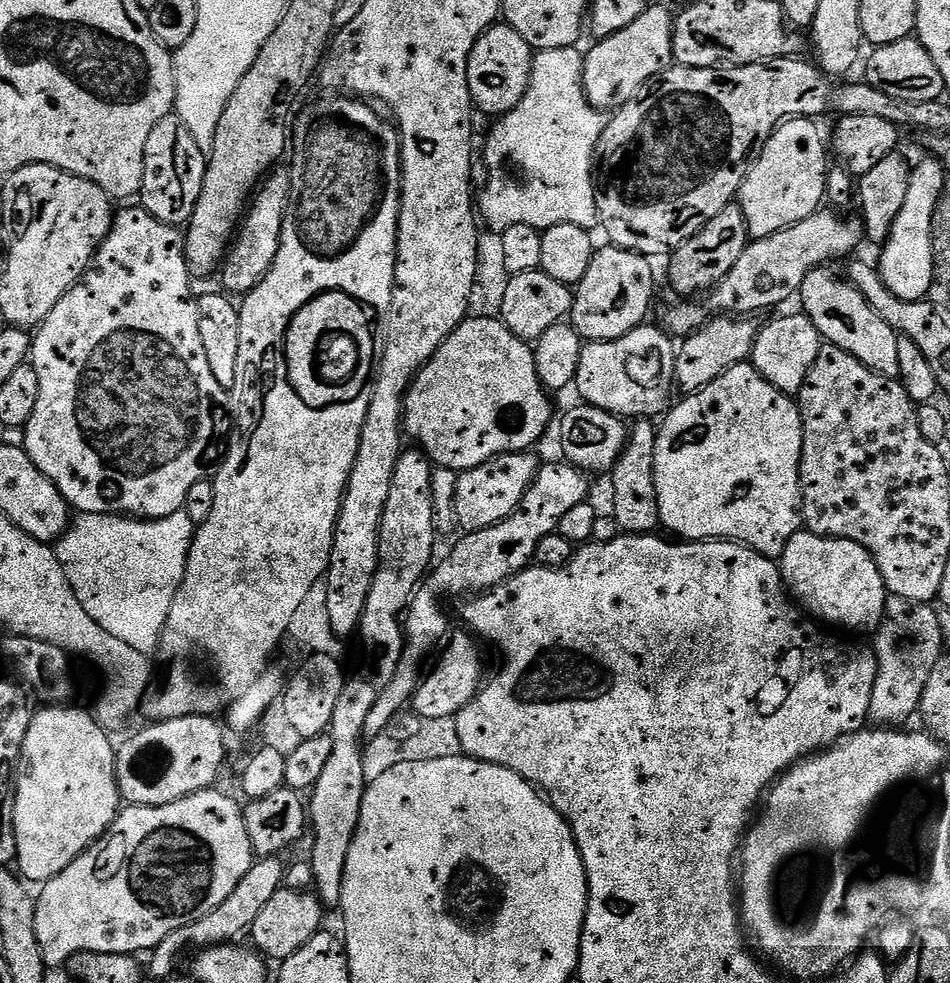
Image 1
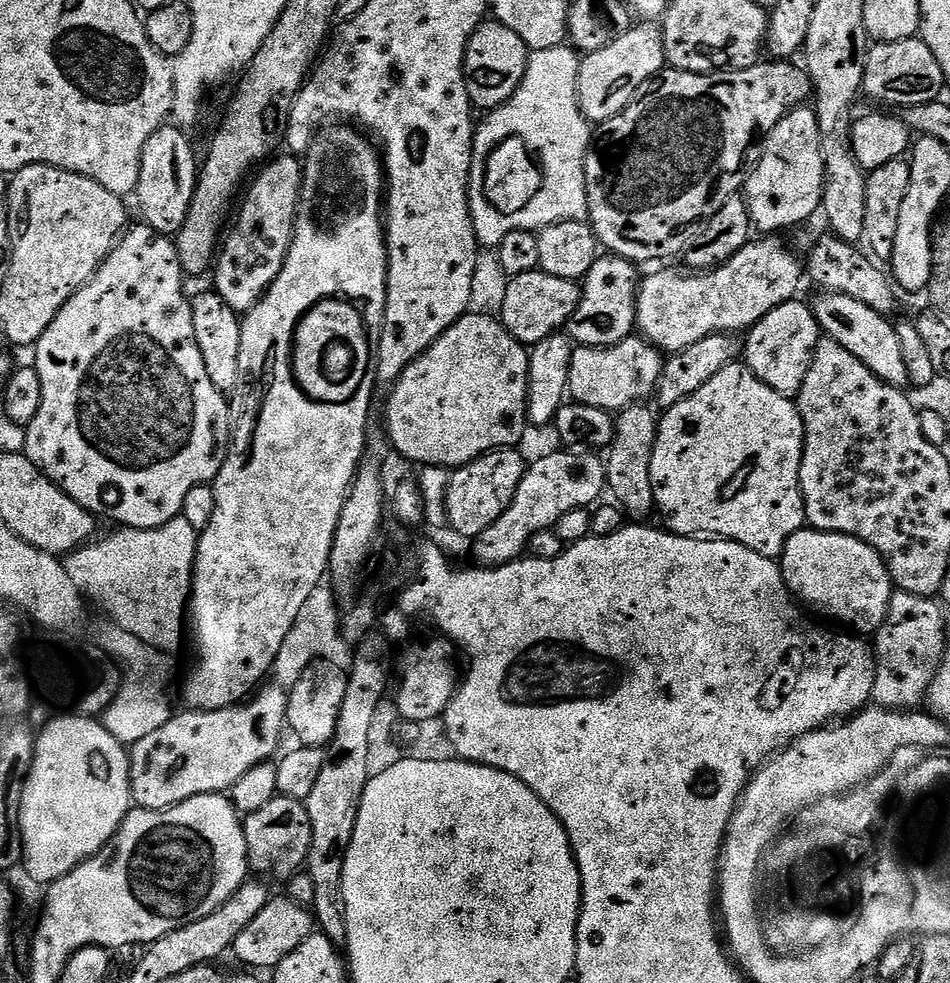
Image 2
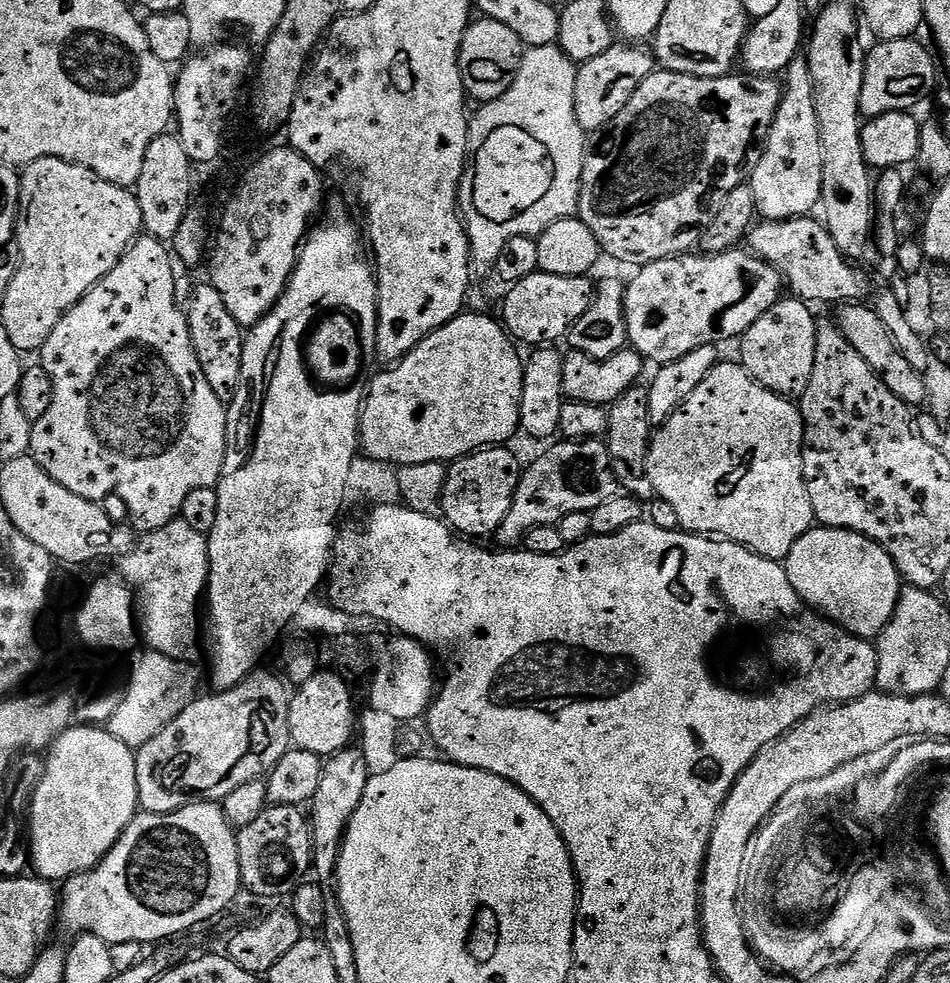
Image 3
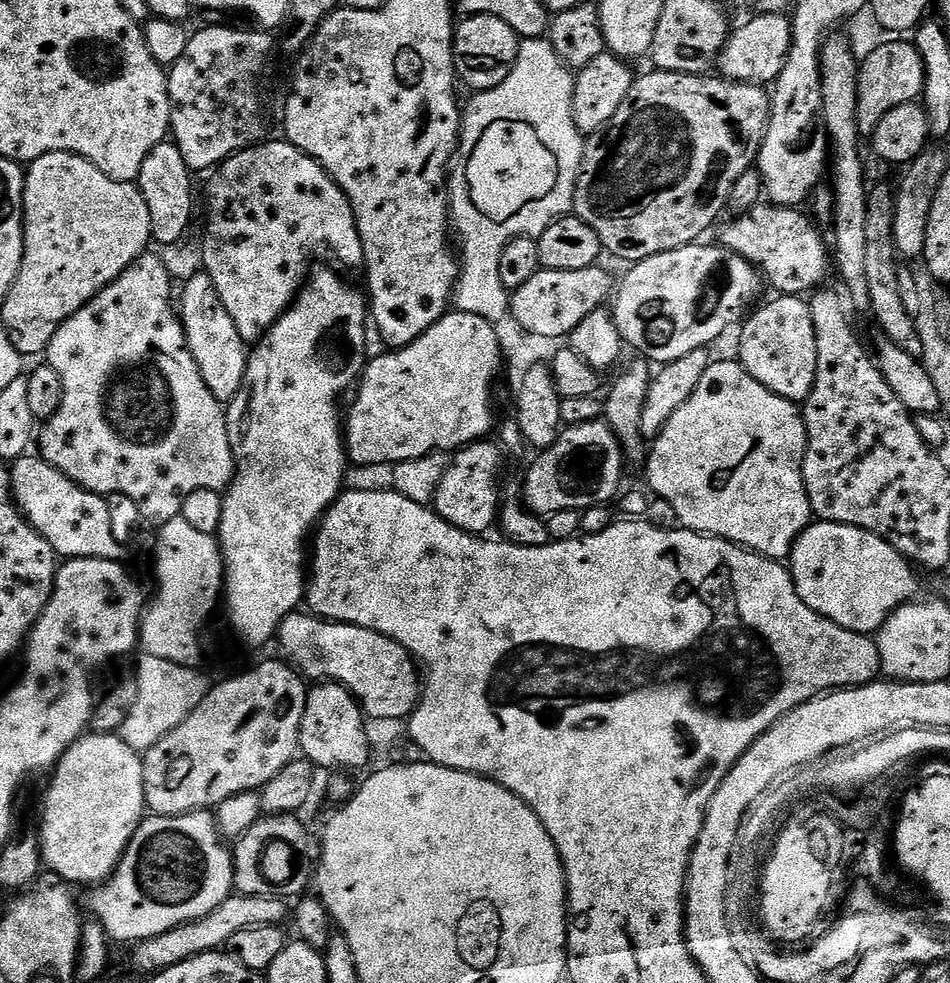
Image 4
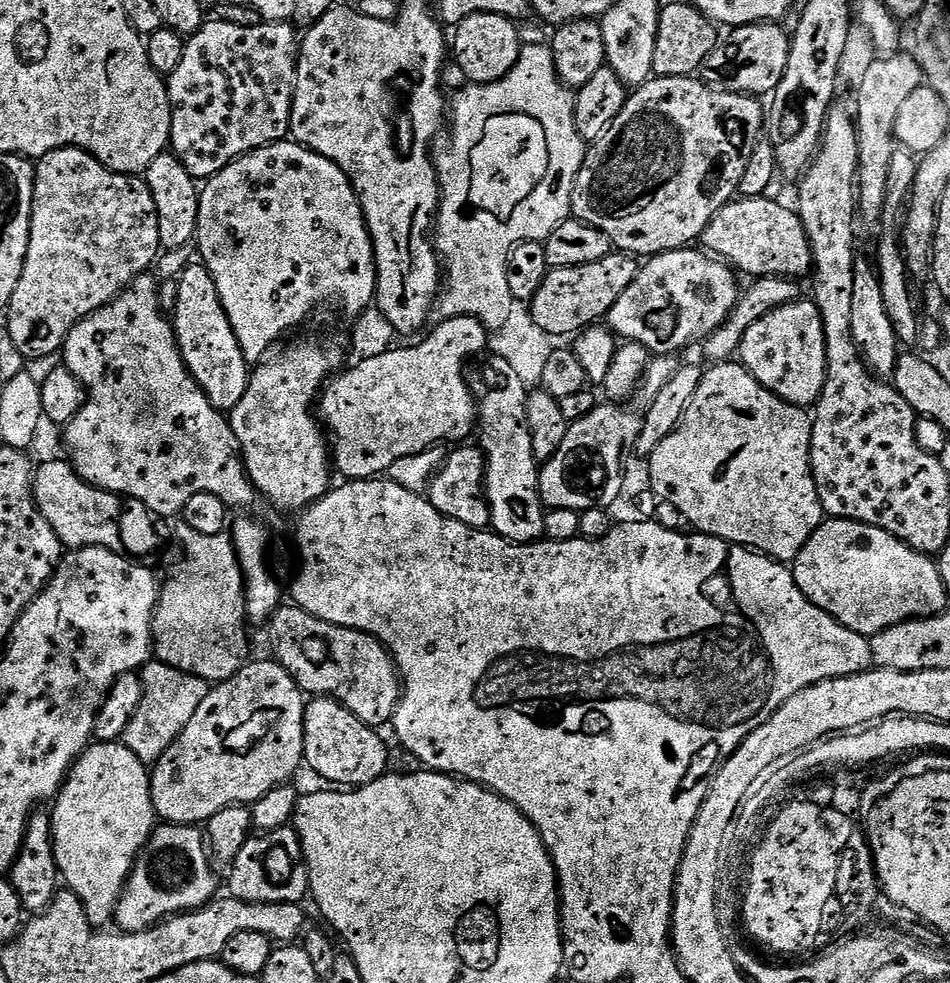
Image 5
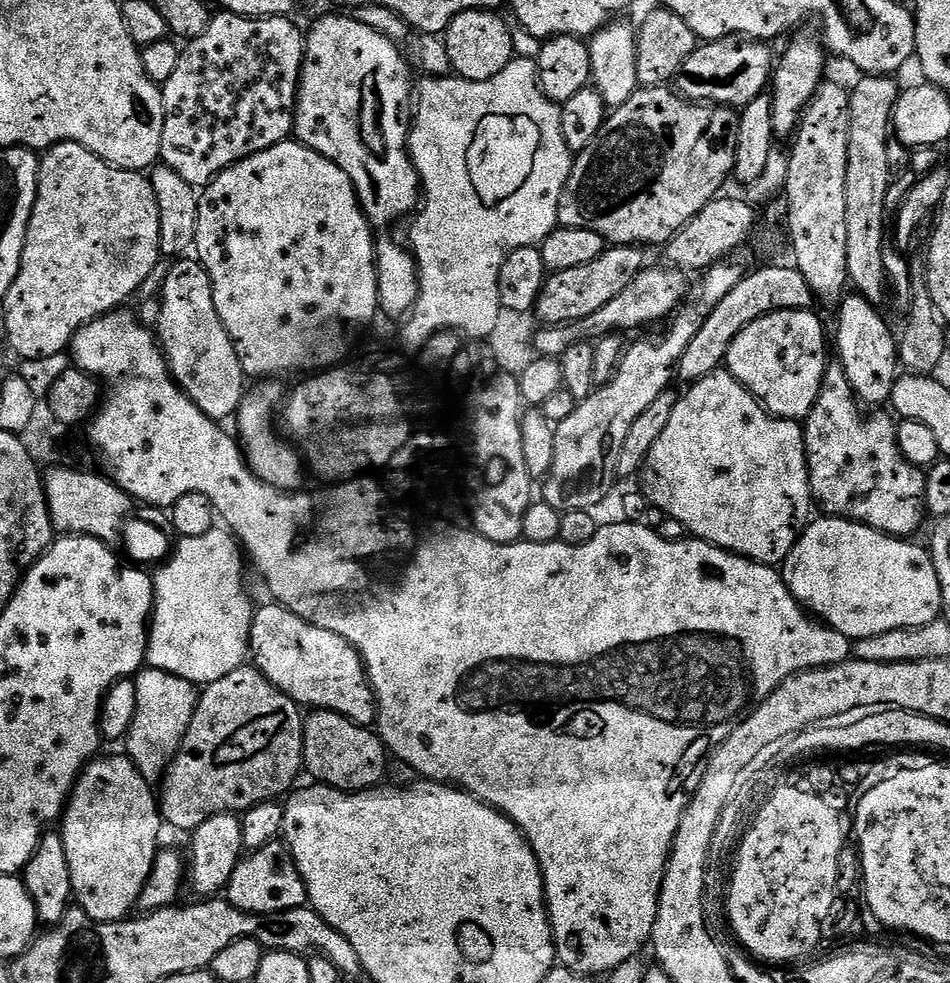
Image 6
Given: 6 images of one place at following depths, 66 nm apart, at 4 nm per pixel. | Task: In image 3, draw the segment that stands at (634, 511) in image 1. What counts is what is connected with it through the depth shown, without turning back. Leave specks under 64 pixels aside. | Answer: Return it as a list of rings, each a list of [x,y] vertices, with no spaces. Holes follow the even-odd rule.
[[[637,386],[626,390],[608,408],[608,430],[606,443],[612,455],[612,469],[617,485],[627,495],[637,498],[653,495],[652,483],[648,477],[648,447],[652,444],[654,425],[650,419],[650,398],[648,389]]]

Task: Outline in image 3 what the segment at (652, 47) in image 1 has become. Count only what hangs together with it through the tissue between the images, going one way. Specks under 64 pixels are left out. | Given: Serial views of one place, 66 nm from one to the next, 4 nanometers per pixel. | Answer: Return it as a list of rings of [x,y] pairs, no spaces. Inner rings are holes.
[[[632,42],[617,43],[610,50],[598,54],[598,58],[590,58],[576,69],[576,85],[574,86],[574,114],[584,127],[585,133],[597,132],[606,127],[630,102],[634,90],[642,86],[642,82],[654,71],[654,56],[644,46]]]

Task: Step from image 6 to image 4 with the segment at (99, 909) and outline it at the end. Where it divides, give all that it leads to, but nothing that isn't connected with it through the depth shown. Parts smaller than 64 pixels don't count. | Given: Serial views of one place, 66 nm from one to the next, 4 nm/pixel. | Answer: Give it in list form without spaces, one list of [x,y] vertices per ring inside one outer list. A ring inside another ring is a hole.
[[[85,734],[79,740],[75,740],[66,751],[62,758],[57,762],[54,771],[51,773],[52,785],[48,788],[48,793],[44,796],[44,813],[40,816],[40,840],[38,839],[38,851],[44,860],[44,868],[51,875],[60,877],[61,880],[69,885],[88,884],[87,886],[99,886],[116,871],[118,862],[134,834],[138,830],[141,820],[146,816],[146,805],[144,803],[144,761],[141,753],[135,752],[126,742],[121,740],[116,734]]]

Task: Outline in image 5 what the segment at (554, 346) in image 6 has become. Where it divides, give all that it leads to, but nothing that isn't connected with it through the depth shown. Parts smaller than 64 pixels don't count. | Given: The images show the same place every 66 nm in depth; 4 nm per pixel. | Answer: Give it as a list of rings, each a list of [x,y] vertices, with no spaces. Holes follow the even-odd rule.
[[[692,246],[679,248],[645,259],[633,282],[605,316],[608,330],[623,341],[641,344],[653,357],[658,357],[679,353],[679,348],[684,348],[695,340],[696,343],[703,341],[705,336],[720,326],[736,305],[737,273],[725,261],[700,250],[695,252],[694,249]]]

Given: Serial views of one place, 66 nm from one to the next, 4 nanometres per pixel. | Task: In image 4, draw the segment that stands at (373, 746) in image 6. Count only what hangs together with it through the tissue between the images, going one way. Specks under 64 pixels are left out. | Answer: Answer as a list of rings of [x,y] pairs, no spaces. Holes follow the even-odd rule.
[[[331,682],[317,683],[315,686],[308,688],[306,706],[300,723],[300,752],[317,769],[336,768],[332,770],[348,770],[344,768],[364,768],[368,764],[368,755],[373,755],[374,752],[372,745],[367,740],[365,723],[366,717],[361,712],[360,705],[356,703],[356,699],[341,684]]]

